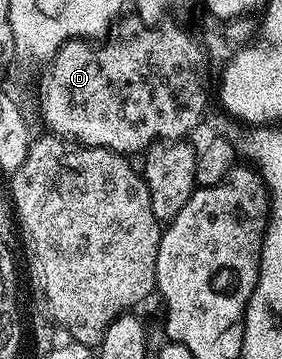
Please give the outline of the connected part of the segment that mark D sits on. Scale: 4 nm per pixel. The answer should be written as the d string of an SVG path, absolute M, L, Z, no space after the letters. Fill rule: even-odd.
M121 16L112 23L112 29L103 40L73 40L49 58L39 71L40 87L36 90L40 118L48 125L47 133L125 156L147 151L157 144L187 139L188 133L204 118L210 88L210 62L203 44L190 31L164 25L149 24L137 16Z

